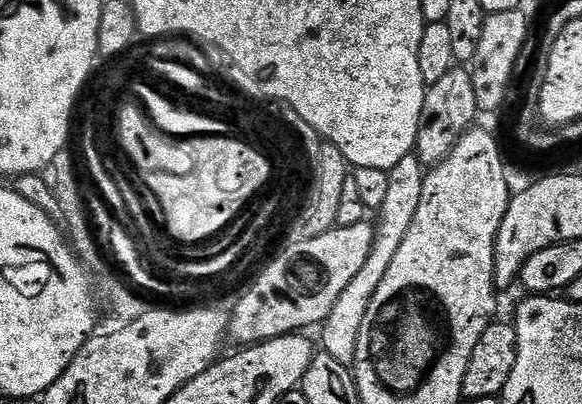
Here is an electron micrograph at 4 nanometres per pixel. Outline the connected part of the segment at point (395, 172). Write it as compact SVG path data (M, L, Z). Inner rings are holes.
M414 154L401 158L401 162L397 162L397 166L393 166L387 172L389 187L386 189L385 202L377 211L379 220L374 221L373 250L369 252L365 266L361 266L361 270L353 278L353 282L349 282L349 286L345 286L341 298L337 298L337 302L333 302L333 310L329 314L329 318L321 325L322 351L337 358L337 362L348 366L355 363L357 338L361 338L361 326L365 322L365 313L369 311L369 302L373 302L373 294L377 294L377 286L381 286L394 256L397 255L397 250L401 250L401 242L405 242L405 234L409 234L409 226L413 226L417 206L421 206L421 190L425 190L424 175L425 165Z

